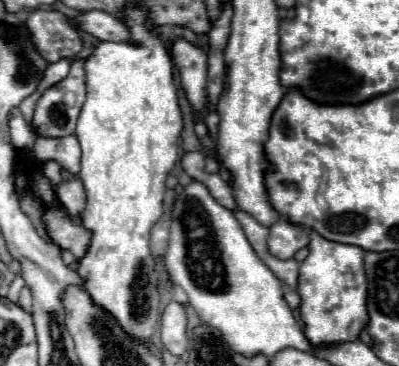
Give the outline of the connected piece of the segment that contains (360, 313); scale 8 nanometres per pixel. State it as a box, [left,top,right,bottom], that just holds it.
[299,232,367,344]

